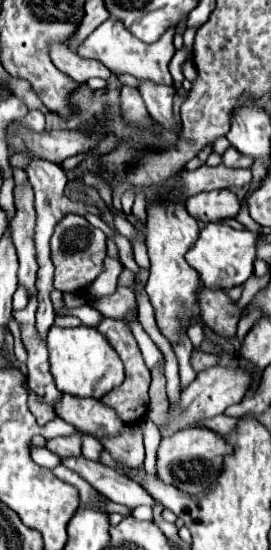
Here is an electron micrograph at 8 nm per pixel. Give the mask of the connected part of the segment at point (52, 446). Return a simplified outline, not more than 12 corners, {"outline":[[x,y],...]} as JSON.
{"outline":[[55,437],[47,449],[59,457],[79,457],[81,437]]}

